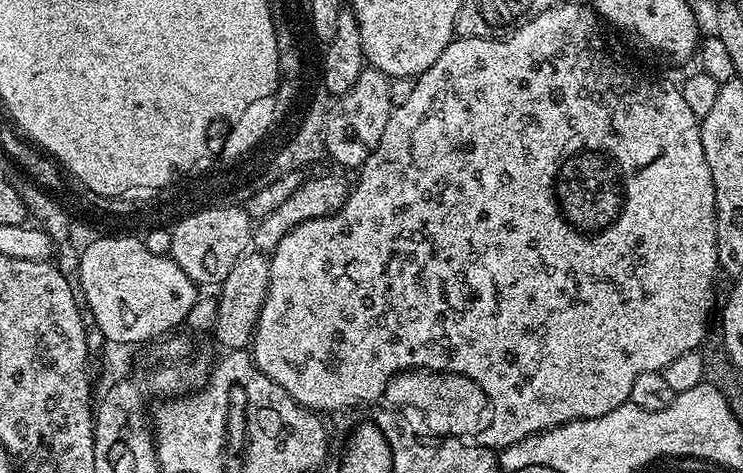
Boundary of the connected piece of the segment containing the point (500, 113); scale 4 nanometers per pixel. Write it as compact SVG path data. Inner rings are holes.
M561 2L557 8L546 10L526 22L517 32L510 36L487 40L477 36L462 36L453 38L438 54L438 62L430 66L421 76L415 77L416 85L410 98L406 102L395 105L390 114L390 122L386 122L386 130L382 130L382 142L370 154L370 158L359 169L360 176L351 185L346 202L338 211L329 216L314 218L294 226L282 238L275 252L271 253L268 265L270 266L270 286L266 294L266 302L262 306L262 314L258 318L256 333L252 335L250 355L253 362L278 386L290 394L302 408L311 408L319 414L323 407L341 407L361 400L368 400L368 396L376 396L380 388L384 388L384 380L392 376L392 372L407 368L421 370L424 368L443 368L444 371L458 371L464 373L465 381L480 384L482 391L488 395L492 403L490 414L496 420L489 435L490 448L503 450L514 442L522 442L522 438L533 436L535 432L545 432L568 424L571 420L593 420L602 418L602 414L610 414L618 406L629 403L629 396L634 387L634 380L646 371L663 373L670 362L682 358L682 354L697 351L703 345L704 337L709 335L708 307L716 300L716 276L718 277L718 250L716 249L716 211L714 210L714 182L710 178L710 170L706 166L706 154L702 154L702 134L700 120L691 112L686 98L682 98L679 87L674 83L667 84L664 80L651 80L644 72L631 68L628 64L619 64L614 53L608 49L608 44L599 38L600 32L596 29L598 17L591 7L584 4L568 4Z

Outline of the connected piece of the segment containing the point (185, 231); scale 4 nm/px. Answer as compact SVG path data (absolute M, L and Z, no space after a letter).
M216 202L203 206L188 216L183 216L171 225L171 258L186 270L188 277L197 286L212 284L218 286L234 270L238 258L252 248L252 230L254 222L243 207L235 208L232 202Z

